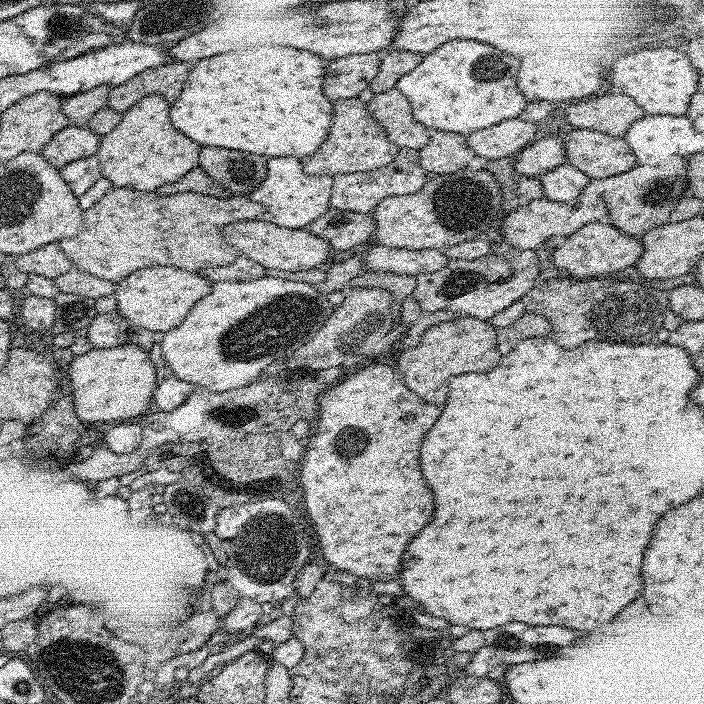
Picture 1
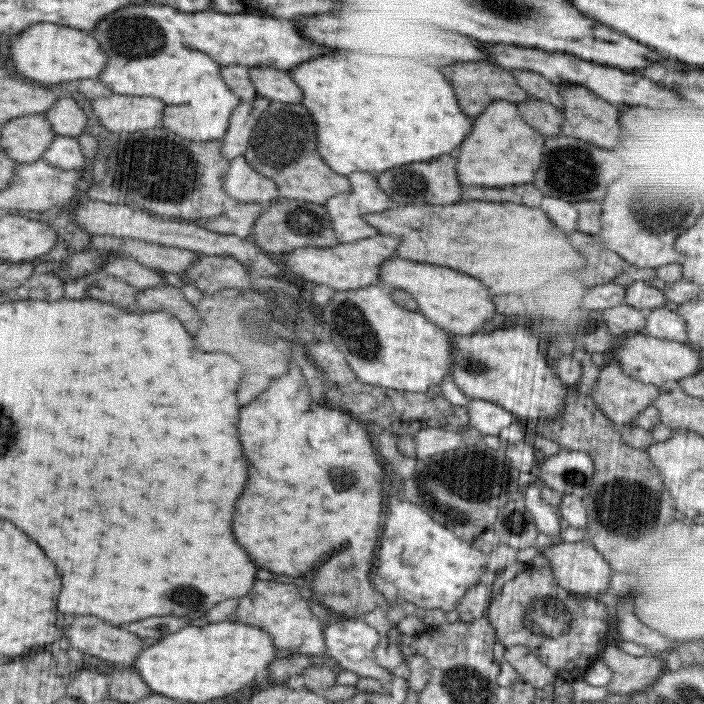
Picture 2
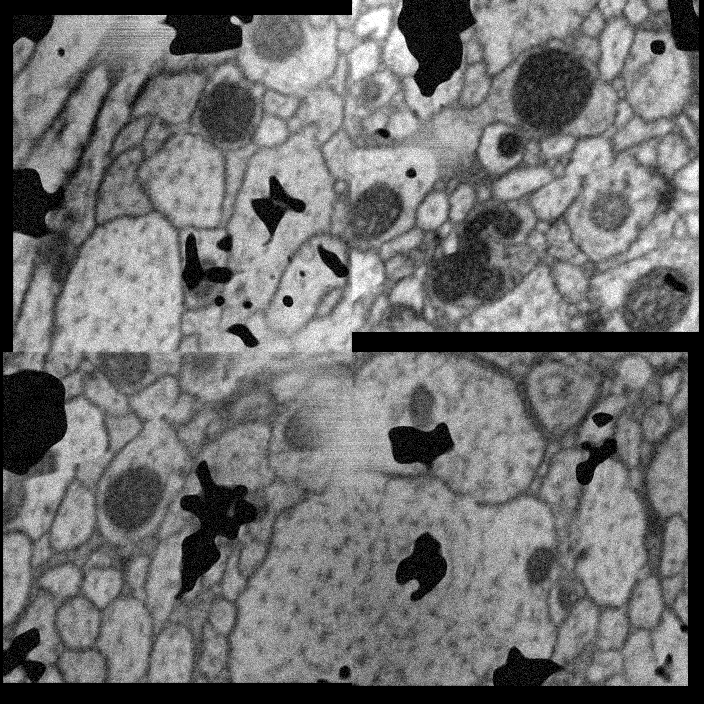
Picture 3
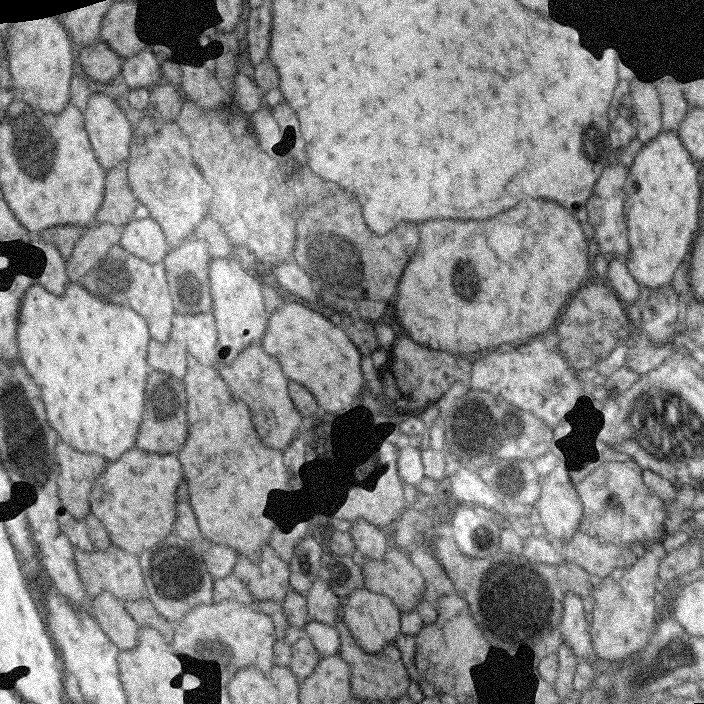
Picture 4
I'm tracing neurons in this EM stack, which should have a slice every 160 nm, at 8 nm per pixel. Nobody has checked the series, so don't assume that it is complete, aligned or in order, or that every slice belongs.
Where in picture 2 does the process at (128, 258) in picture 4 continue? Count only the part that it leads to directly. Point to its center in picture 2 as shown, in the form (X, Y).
(299, 176)

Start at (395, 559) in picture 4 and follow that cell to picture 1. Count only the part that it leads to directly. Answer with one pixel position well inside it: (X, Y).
(23, 392)

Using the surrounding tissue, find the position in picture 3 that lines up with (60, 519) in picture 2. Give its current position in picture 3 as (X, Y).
(440, 661)

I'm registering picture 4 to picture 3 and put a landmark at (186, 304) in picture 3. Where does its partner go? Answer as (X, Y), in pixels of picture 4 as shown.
(154, 386)

